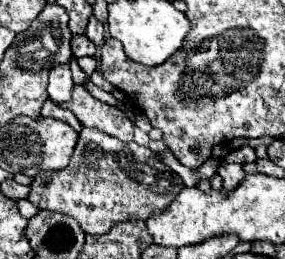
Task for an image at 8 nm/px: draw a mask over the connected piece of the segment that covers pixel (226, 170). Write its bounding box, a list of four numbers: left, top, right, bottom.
[218,162,246,192]

